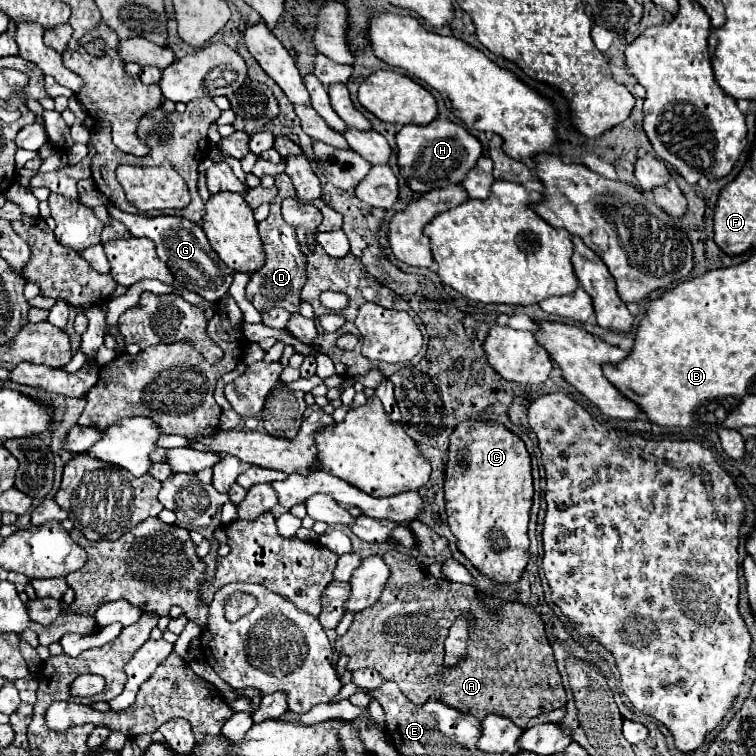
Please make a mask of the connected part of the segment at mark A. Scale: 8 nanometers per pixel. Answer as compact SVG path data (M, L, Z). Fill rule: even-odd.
M392 549L384 553L382 559L392 571L388 585L384 587L376 605L356 613L348 633L342 637L336 637L336 643L334 643L338 653L350 657L350 663L348 663L350 671L364 669L364 667L376 669L384 679L398 683L402 693L416 705L426 703L428 697L438 697L446 705L462 713L472 713L480 721L486 715L494 713L494 715L510 717L518 727L526 727L530 719L566 705L566 689L556 669L556 659L546 639L544 623L528 605L522 605L518 601L504 601L500 605L500 611L490 611L484 603L484 597L474 587L464 583L454 583L448 579L436 579L420 571L416 557L404 551ZM476 607L482 607L482 611L476 613L474 611ZM470 611L476 615L476 631L470 637L472 641L468 643L468 655L458 665L444 669L442 647L448 637L450 623L454 623L458 615L470 613Z

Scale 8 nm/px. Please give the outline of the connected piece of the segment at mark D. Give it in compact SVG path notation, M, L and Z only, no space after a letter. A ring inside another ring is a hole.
M280 173L276 177L276 187L278 187L278 195L270 203L270 215L262 223L258 223L260 237L262 237L264 251L266 251L266 261L258 269L258 273L252 273L252 277L246 285L246 299L260 313L270 307L282 307L288 313L298 313L300 311L300 291L306 281L306 255L300 251L300 243L296 239L292 225L288 225L280 213L282 201L286 197L296 197L296 193L294 193L294 185L286 177L286 173Z

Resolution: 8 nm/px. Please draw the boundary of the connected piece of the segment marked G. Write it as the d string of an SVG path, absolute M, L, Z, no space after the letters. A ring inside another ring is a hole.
M110 203L106 205L106 208L110 213L110 217L124 223L126 229L134 237L148 237L148 239L154 241L160 259L170 267L174 279L184 283L188 291L194 291L194 293L202 295L206 301L212 301L212 303L216 303L218 299L222 299L228 293L228 287L230 287L230 283L234 279L234 271L230 267L226 267L224 261L220 261L216 251L210 247L210 241L206 239L202 227L198 227L196 223L190 223L190 221L186 221L182 217L168 217L168 215L142 217L142 215L124 213L124 211L116 209ZM212 265L218 267L220 273L208 273L208 271L212 271Z

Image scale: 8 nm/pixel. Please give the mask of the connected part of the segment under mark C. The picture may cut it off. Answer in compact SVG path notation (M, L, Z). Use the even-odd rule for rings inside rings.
M470 419L452 431L444 469L448 525L468 561L498 583L520 579L528 563L528 519L532 507L532 459L524 441L506 425Z

